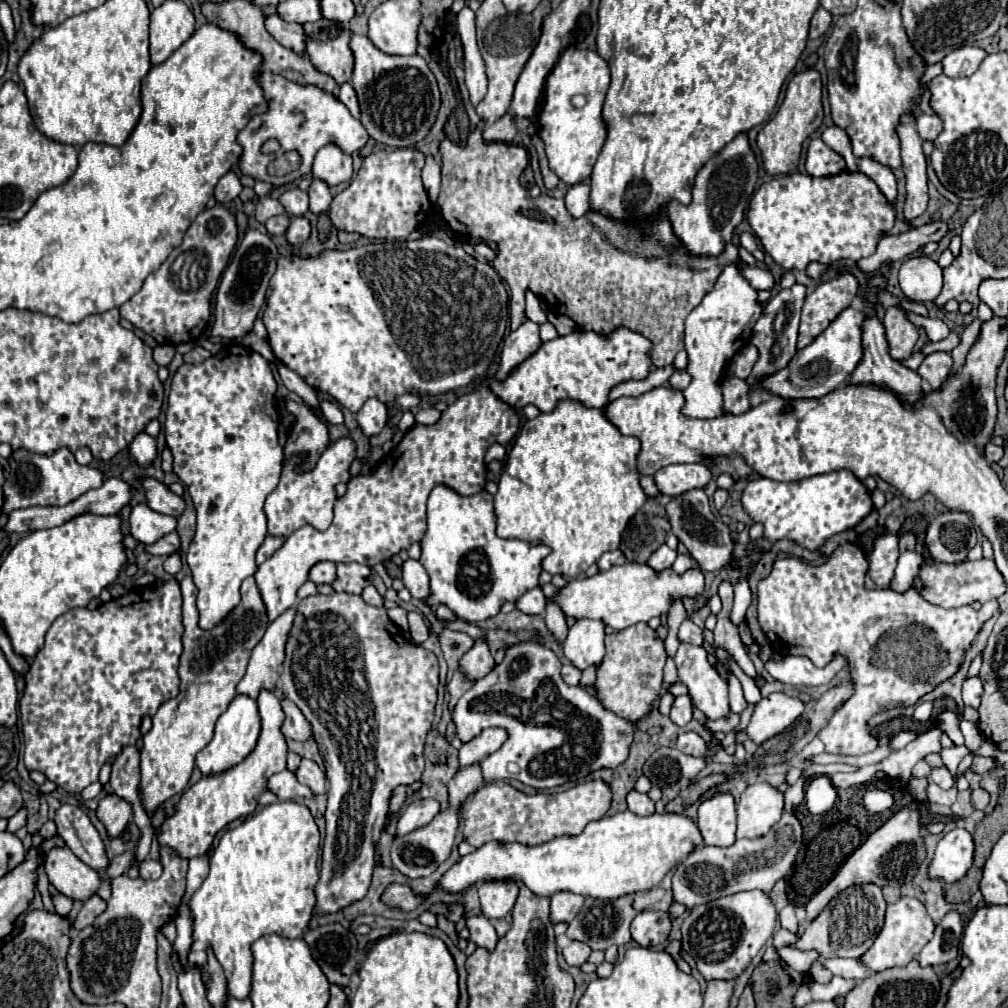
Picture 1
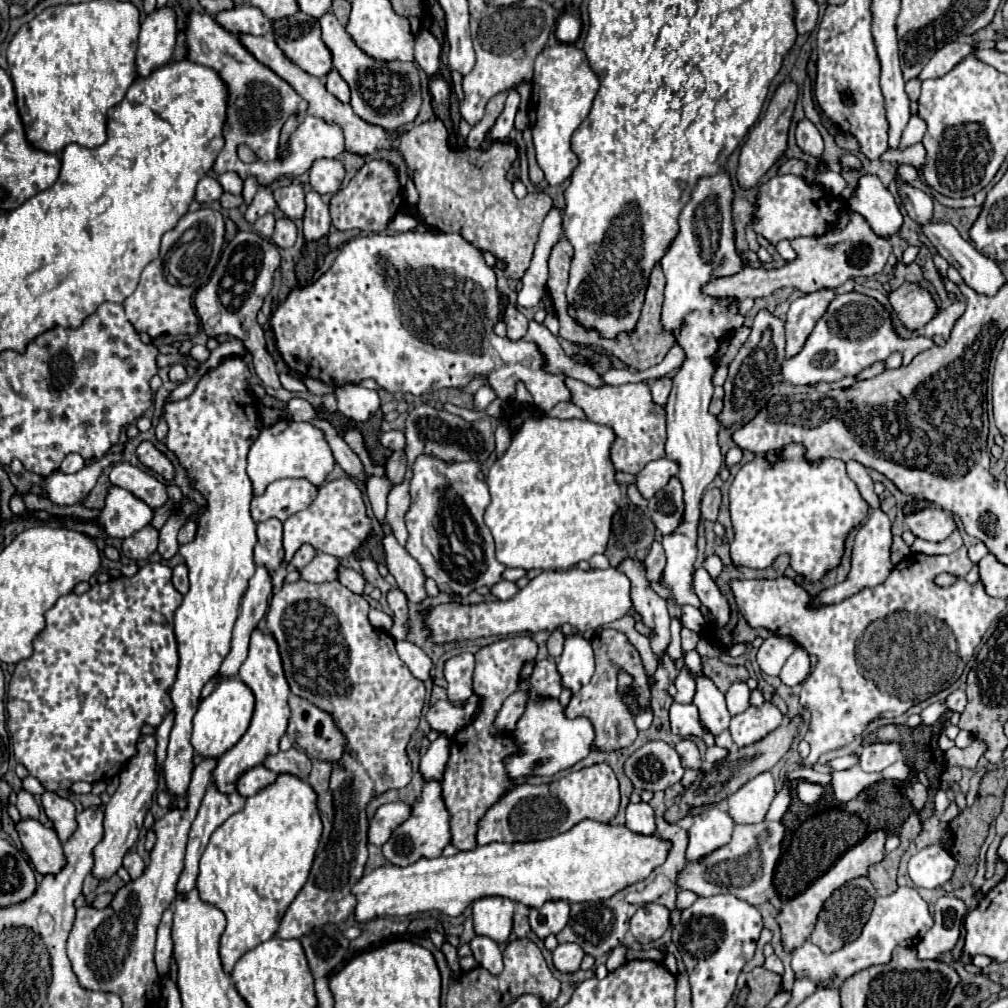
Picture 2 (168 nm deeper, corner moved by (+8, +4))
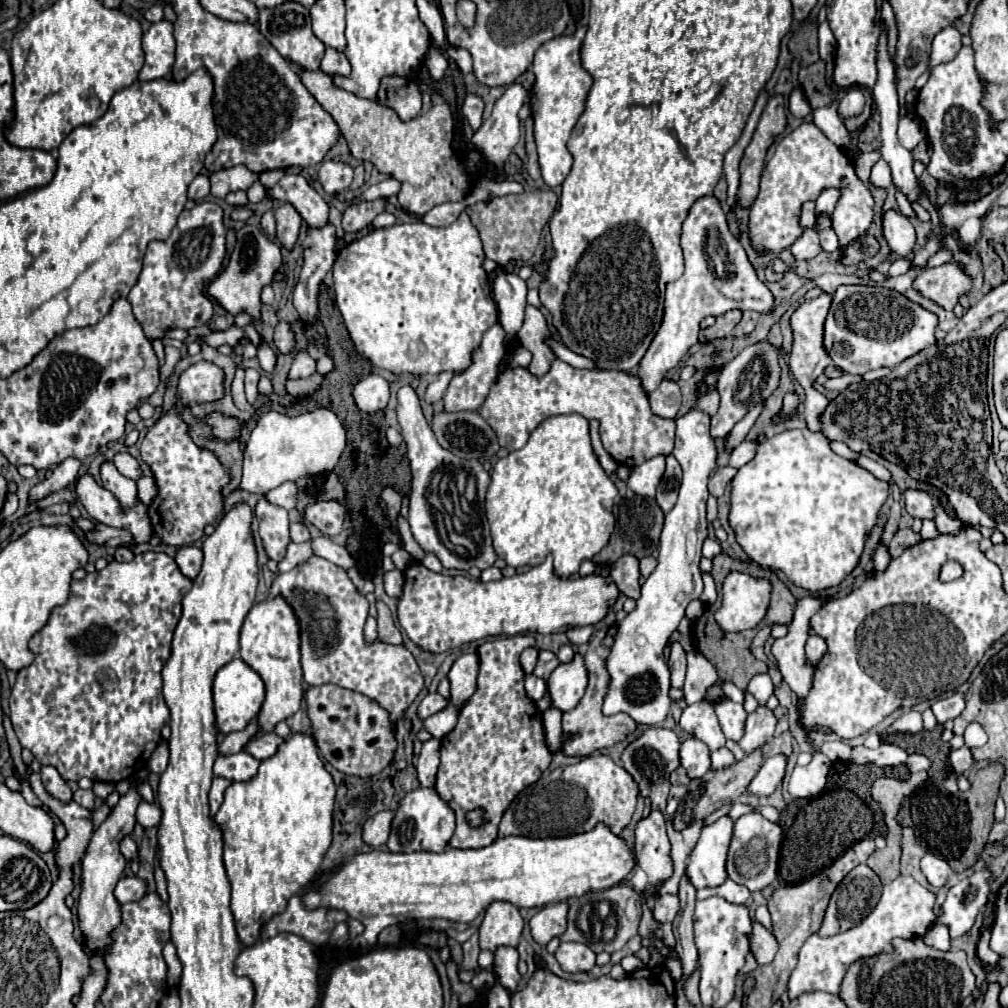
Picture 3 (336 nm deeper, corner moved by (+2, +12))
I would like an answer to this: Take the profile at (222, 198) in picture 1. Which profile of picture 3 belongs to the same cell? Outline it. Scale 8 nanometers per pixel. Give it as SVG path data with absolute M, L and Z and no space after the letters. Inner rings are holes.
M199 174L191 184L189 184L189 192L187 192L187 198L189 200L195 200L195 202L201 202L209 196L209 178L205 174Z

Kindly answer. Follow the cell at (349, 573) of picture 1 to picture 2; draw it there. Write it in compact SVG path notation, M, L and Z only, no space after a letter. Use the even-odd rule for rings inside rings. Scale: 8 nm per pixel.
M317 554L313 558L311 564L307 564L305 568L301 568L301 578L307 580L307 582L315 582L315 584L321 584L321 582L331 582L331 580L337 580L337 570L341 570L341 560L331 556L331 554Z

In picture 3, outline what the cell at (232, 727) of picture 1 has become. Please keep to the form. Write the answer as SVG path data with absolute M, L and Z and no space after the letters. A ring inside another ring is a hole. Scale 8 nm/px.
M235 656L231 662L219 668L213 680L213 702L215 702L215 718L217 718L217 728L219 732L235 732L243 730L251 718L255 718L261 710L261 704L265 700L265 684L261 676L247 666L239 656Z

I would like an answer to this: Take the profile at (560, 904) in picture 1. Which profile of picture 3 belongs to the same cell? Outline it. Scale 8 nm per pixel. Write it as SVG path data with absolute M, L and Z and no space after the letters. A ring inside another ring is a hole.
M565 902L543 906L531 920L531 936L537 944L547 944L551 938L559 938L567 928L567 910Z

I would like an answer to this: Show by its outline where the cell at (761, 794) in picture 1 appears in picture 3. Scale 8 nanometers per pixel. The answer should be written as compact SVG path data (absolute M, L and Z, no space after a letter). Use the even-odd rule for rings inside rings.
M775 754L775 756L765 758L757 776L749 784L749 792L757 794L757 796L773 794L785 776L785 768L787 768L787 756L785 754Z

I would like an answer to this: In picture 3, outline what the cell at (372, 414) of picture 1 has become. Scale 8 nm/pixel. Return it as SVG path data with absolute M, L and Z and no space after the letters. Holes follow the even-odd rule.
M369 374L355 384L353 398L363 412L383 410L389 402L389 382L377 374Z

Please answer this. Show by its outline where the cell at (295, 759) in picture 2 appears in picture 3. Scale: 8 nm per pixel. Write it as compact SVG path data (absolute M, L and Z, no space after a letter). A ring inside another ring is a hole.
M265 732L265 734L257 734L257 736L249 738L249 742L247 742L247 746L243 746L243 750L249 752L257 760L265 760L277 752L277 746L281 742L283 742L283 738L279 738L277 734Z

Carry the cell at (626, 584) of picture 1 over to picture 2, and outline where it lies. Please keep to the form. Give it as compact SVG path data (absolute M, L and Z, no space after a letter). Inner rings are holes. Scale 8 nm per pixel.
M571 568L571 570L547 570L547 572L539 574L507 602L499 600L499 602L485 602L485 604L475 604L475 606L455 606L455 604L437 606L429 612L427 626L431 630L433 642L475 640L475 638L493 636L493 634L511 636L517 632L553 630L557 626L563 626L565 622L571 624L577 632L591 632L591 630L597 630L601 624L623 618L625 614L629 614L629 610L633 610L633 600L629 596L629 578L625 578L625 574L621 574L621 570L617 570L617 568L607 568L607 570Z

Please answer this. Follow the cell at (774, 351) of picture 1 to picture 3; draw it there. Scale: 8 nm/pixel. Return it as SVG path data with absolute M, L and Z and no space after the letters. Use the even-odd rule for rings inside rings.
M759 342L755 346L747 346L739 356L735 356L721 372L717 390L721 396L719 410L711 418L711 438L725 438L731 428L763 398L769 398L779 384L779 364L777 364L777 350L769 342Z

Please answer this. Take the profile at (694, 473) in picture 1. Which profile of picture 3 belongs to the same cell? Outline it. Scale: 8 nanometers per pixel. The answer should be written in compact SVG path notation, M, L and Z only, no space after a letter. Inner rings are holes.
M655 456L631 470L627 478L627 488L639 496L655 498L655 488L663 476L663 470L665 470L665 458Z

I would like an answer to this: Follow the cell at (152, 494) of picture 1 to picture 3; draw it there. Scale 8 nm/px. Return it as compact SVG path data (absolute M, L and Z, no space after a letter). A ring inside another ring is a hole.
M117 452L117 454L113 456L113 464L115 464L115 468L117 468L123 476L127 476L127 478L131 478L131 480L137 480L137 478L141 476L139 464L137 464L137 460L135 460L129 452Z

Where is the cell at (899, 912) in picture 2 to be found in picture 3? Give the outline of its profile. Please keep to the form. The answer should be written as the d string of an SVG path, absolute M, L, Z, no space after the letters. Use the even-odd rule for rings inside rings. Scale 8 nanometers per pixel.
M899 876L891 884L885 884L879 904L859 926L847 932L839 932L829 938L821 938L817 934L809 936L809 940L799 950L799 962L787 984L789 998L793 1000L811 990L837 994L847 968L855 960L865 958L865 956L875 956L881 952L889 952L893 938L909 940L909 938L923 936L935 922L933 904L935 904L935 896L929 890L925 890L921 884L917 884L911 876Z

